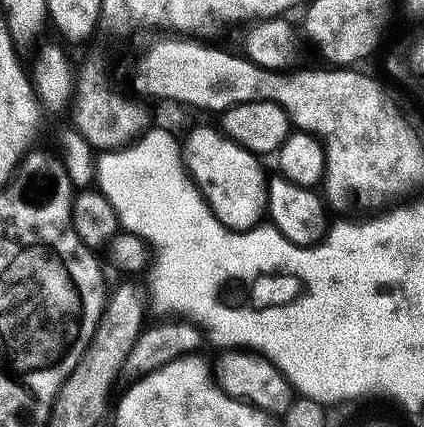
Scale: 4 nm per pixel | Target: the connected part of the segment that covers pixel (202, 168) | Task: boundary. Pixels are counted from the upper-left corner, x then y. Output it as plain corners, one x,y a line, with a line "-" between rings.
217,126
192,128
186,139
184,135
181,149
190,178
224,226
233,231
247,231
263,222
267,214
268,175
262,172
263,160
259,156
225,138

